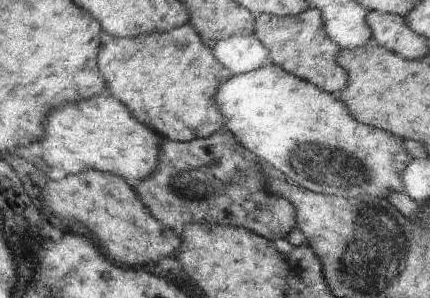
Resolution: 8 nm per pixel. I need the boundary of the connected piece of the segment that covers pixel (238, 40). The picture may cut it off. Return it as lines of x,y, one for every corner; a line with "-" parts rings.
252,32
246,36
233,35
227,39
217,40
212,53
232,75
251,73
272,63
267,47

